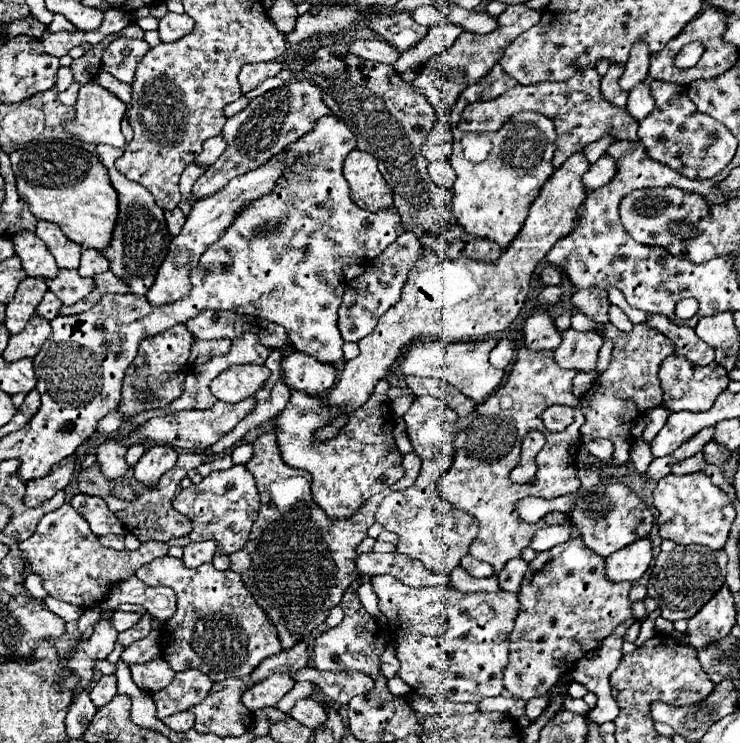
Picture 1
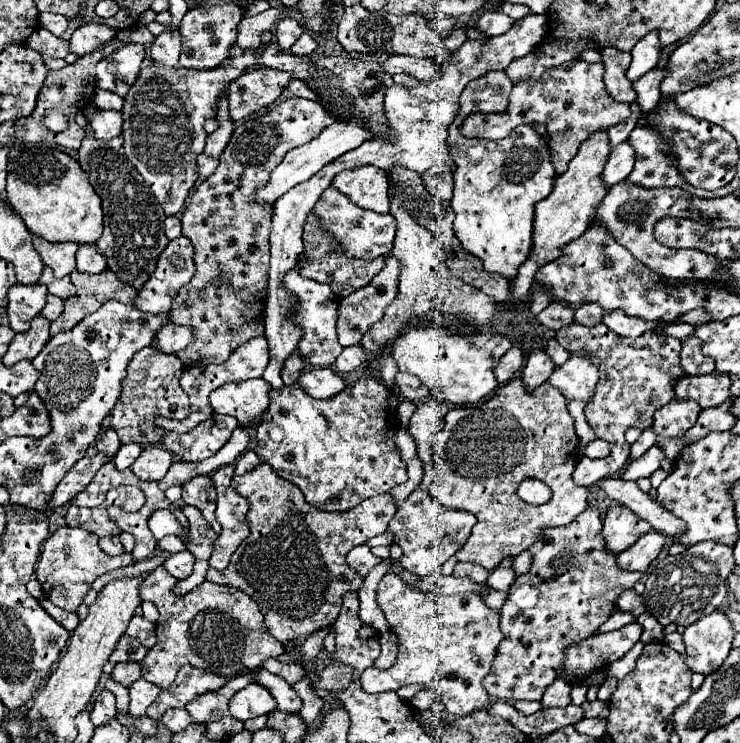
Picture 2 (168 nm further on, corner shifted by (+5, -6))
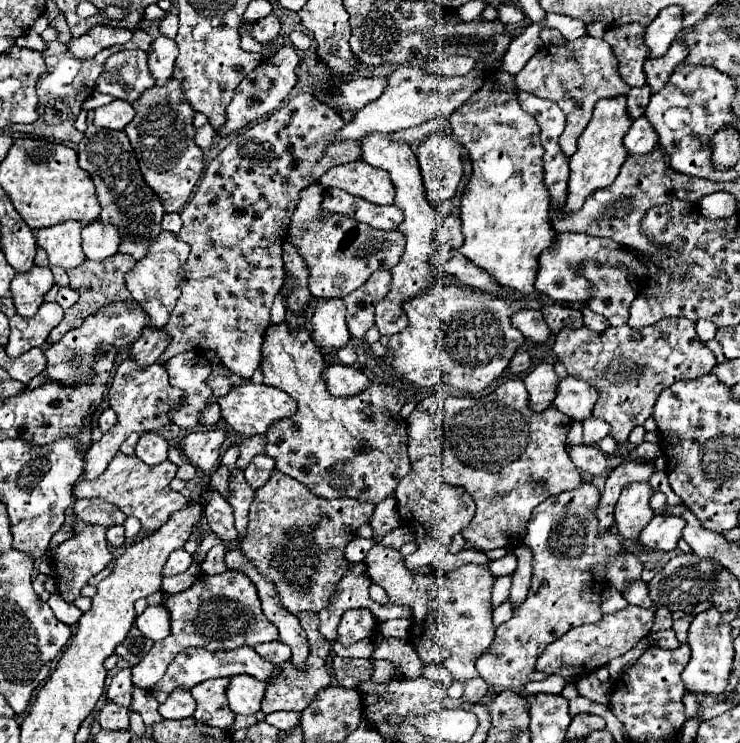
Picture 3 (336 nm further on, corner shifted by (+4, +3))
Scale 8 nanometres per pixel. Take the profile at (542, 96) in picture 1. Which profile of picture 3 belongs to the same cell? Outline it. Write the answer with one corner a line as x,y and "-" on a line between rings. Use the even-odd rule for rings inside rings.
586,34
578,40
566,42
564,46
540,48
516,74
516,90
552,100
560,106
566,116
566,128
558,142
562,152
566,156
572,156
576,152
576,140
588,126
596,102
602,98
626,96
630,92
630,86
624,84
618,74
618,62
612,54
612,48
604,40

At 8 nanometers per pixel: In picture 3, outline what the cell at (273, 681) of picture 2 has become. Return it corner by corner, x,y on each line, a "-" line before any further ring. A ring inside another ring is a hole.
186,648
184,652
180,652
172,664
168,666
164,678
152,688
152,694
156,696
156,700
160,704
164,704
164,700
168,698
168,694
176,688
184,688
190,690
192,686
210,680
210,678
222,678
222,676
238,676
238,674
248,674
254,676
262,682
270,682
272,678
278,676
278,668
270,662
266,662
260,654
256,654
252,648
236,648
236,650
228,650
228,652
208,652
204,648

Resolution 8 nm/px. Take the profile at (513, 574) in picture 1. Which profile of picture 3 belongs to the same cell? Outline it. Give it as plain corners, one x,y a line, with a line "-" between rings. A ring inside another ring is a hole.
506,554
504,558
490,562
488,568
490,568
492,576
508,576
508,574
512,574
516,570
516,556
514,554

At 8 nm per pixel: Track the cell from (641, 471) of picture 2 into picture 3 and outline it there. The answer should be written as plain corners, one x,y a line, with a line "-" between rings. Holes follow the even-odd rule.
626,460
624,464
616,466
610,476
606,478
604,494
598,506
598,520
600,528
610,528
614,522
614,504
626,484
632,482
648,482
654,472
654,460

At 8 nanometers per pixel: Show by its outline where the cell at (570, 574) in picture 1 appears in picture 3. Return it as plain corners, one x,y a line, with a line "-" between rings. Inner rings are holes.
584,482
574,492
562,492
560,496
548,496
534,512
528,522
528,530
524,536
524,544
534,554
532,564
532,584
528,588
528,596
522,604
514,606
514,614
508,622
496,628
494,642
488,646
484,656
476,660
476,670
484,678
484,682
494,690
514,690
522,692
522,688
530,682
530,674
534,672
536,660
542,656
546,646
560,636
564,636
570,628
598,622
602,618
602,592
608,588
608,560
622,554
622,538
614,532
600,532
596,524
596,504
600,502
600,492

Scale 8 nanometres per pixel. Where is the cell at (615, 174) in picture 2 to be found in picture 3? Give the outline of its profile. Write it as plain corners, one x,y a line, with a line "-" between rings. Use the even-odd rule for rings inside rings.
644,116
640,120
634,120
628,134
624,136
624,148
628,150
630,156
652,152
656,148
656,142
658,142
658,134

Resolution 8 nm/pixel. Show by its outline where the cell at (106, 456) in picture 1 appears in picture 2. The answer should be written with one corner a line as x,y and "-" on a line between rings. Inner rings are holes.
113,427
105,429
105,431
99,435
99,439
97,439
95,445
97,445
99,451
103,451
103,453
107,453
107,455
115,455
115,453
119,451
119,437
117,437
115,429
113,429

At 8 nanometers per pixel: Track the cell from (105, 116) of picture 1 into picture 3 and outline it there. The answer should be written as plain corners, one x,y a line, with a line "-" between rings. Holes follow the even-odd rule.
114,100
106,106
96,108
96,118
94,124
100,128
110,128
110,130
122,130
132,118
134,118
134,108
126,100

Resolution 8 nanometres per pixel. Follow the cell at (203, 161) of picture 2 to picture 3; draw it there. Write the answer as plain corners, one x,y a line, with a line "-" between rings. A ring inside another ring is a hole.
206,124
204,128
198,128
198,130
196,130
194,142
196,142
202,150
210,150
210,148
216,144
216,132
212,130
210,124

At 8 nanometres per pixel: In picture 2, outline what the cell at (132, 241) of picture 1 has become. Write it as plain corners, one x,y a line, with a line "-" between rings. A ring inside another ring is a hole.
87,133
79,147
79,165
89,175
89,183
103,201
103,235
97,241
97,247
107,257
109,269
119,273
121,281
127,281
131,287
141,289
151,277
157,265
159,253
165,249
169,239
163,233
165,211
157,203
151,189
147,189
143,177
127,161
123,151
123,139
115,137
111,141
99,141
93,133

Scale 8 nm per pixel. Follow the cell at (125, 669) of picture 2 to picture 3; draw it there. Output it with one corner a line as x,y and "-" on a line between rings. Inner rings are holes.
122,668
122,670
112,678
106,694
108,694
108,698
110,698
112,702
128,708
130,702
132,702
132,688
134,688
134,684
132,684
132,672
130,672
130,668

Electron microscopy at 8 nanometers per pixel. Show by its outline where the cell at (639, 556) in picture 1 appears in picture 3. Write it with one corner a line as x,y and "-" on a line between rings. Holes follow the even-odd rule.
654,516
650,524
640,532
636,546
644,552
654,552
654,550
674,550
678,540
682,538
682,528
684,520
678,516

